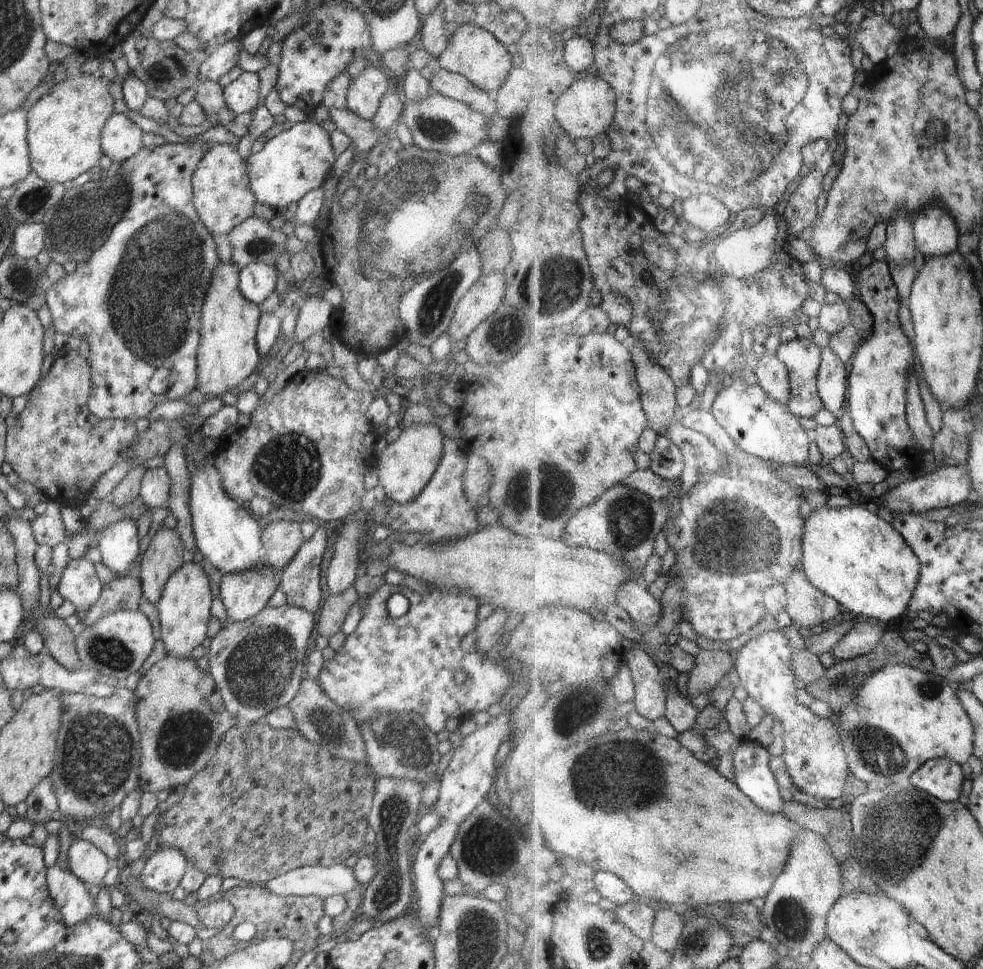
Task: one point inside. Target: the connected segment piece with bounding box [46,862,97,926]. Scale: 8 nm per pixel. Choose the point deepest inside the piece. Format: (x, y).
(70, 894)

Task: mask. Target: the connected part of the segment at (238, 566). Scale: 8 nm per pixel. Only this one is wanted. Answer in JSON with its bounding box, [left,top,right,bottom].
[189,454,263,574]

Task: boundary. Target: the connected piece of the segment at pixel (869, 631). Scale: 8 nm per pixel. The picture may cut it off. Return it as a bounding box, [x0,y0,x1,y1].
[832,621,885,660]

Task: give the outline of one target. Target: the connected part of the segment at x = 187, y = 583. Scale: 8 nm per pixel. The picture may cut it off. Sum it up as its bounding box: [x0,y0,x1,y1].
[156,556,212,658]

